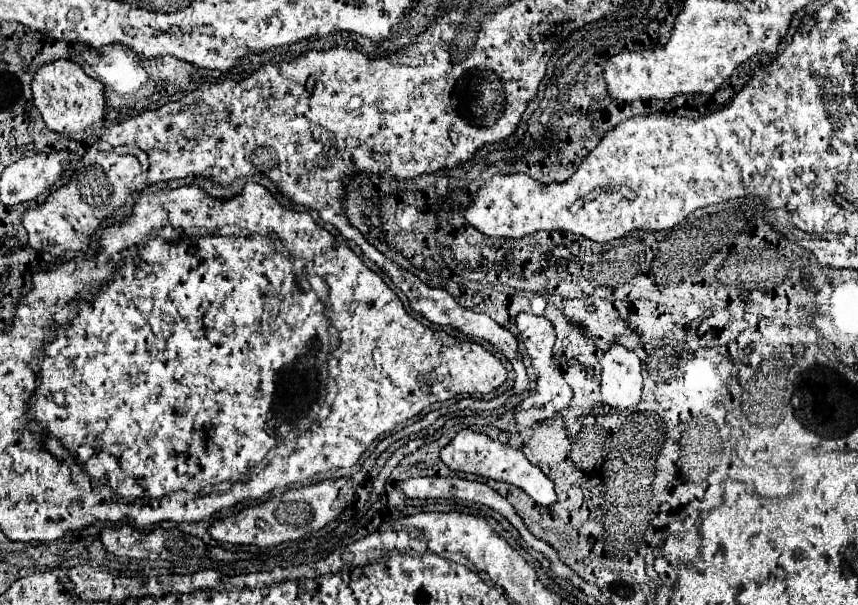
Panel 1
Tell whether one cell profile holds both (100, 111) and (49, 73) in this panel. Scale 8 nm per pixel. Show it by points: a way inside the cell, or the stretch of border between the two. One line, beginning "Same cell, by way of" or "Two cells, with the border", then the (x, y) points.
Same cell, by way of (94, 102), (75, 90)

